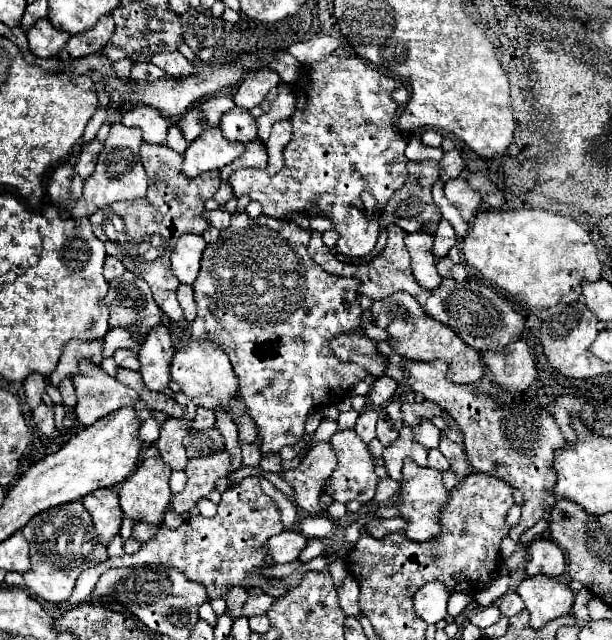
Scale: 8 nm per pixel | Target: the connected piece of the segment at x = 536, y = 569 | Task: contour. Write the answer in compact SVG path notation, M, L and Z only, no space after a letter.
M535 540L529 546L529 556L525 564L525 572L529 576L547 574L547 576L561 576L565 570L565 556L563 550L551 540Z

